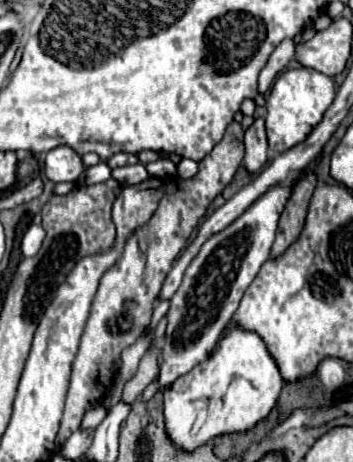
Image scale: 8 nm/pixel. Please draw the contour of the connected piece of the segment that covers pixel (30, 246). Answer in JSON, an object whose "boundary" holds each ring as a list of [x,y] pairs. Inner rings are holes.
{"boundary":[[[30,225],[22,237],[22,245],[20,245],[20,251],[22,251],[22,257],[34,257],[38,253],[38,247],[42,247],[42,239],[44,239],[44,229],[40,225]]]}

